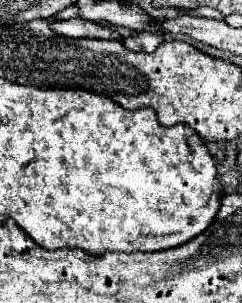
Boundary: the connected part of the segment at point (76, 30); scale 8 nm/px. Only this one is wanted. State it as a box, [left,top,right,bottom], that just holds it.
[49,18,121,40]

